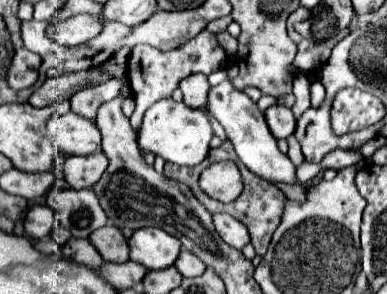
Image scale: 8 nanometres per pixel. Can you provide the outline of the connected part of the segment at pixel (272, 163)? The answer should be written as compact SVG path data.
M229 80L221 82L219 86L209 90L209 102L207 102L207 110L221 122L221 126L227 132L227 138L231 140L231 144L235 146L235 152L239 156L239 160L259 178L273 182L273 184L299 184L297 176L295 176L295 166L293 162L287 158L287 154L283 154L277 148L277 140L273 138L273 134L269 132L269 126L265 122L265 116L259 112L257 104L245 94L233 88L233 84Z

